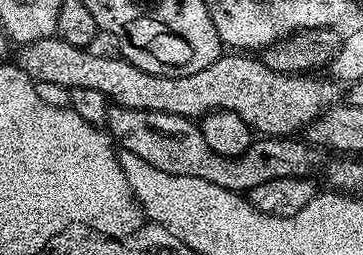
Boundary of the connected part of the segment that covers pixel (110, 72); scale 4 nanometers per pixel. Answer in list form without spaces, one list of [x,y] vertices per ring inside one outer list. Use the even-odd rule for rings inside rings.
[[[57,35],[33,41],[17,50],[16,64],[29,75],[31,81],[56,83],[65,89],[88,87],[100,91],[114,105],[123,105],[136,111],[168,111],[191,119],[201,119],[206,114],[223,109],[234,111],[248,123],[255,134],[263,137],[288,137],[298,135],[315,119],[344,97],[339,82],[326,75],[299,75],[272,71],[254,55],[230,51],[216,59],[204,71],[183,77],[161,77],[140,71],[132,62],[121,56],[101,57],[90,49],[72,47]]]

